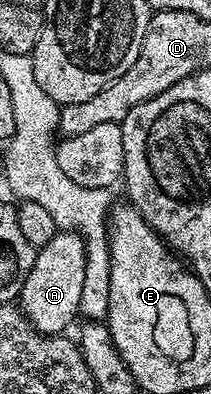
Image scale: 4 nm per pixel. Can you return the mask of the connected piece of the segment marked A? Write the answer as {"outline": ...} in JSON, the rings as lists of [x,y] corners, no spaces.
{"outline":[[[72,230],[52,236],[46,246],[37,251],[34,266],[28,272],[20,295],[20,309],[27,320],[42,334],[62,334],[73,318],[79,317],[80,298],[84,296],[86,279],[86,240]]]}

